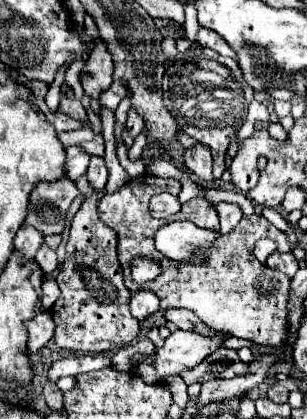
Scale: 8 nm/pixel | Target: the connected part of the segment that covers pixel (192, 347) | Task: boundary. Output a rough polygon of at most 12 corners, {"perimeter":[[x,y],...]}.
{"perimeter":[[175,330],[151,362],[161,378],[195,368],[223,340]]}

